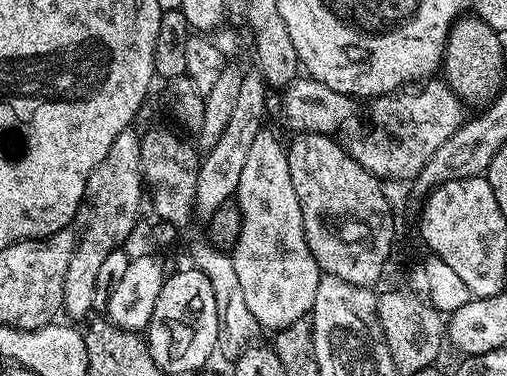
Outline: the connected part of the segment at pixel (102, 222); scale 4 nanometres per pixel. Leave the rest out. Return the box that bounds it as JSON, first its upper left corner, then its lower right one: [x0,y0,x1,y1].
[63,131,143,317]

